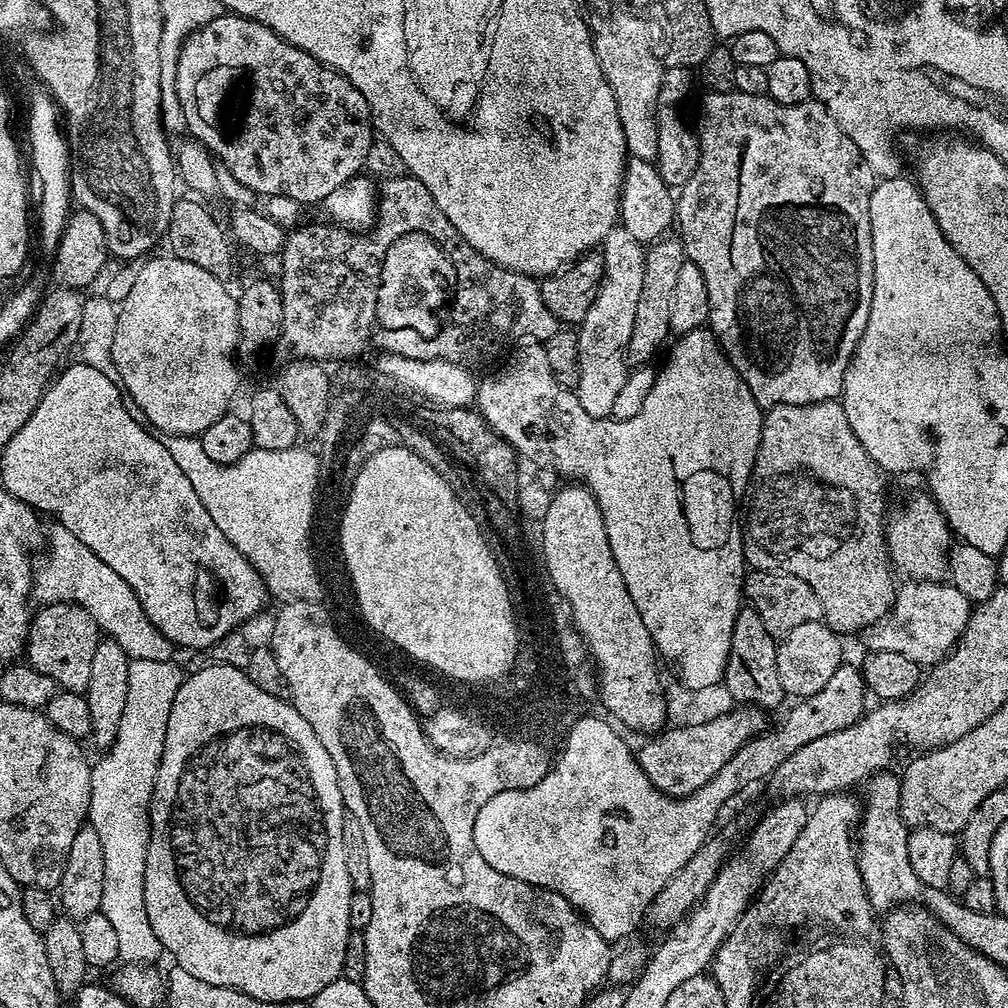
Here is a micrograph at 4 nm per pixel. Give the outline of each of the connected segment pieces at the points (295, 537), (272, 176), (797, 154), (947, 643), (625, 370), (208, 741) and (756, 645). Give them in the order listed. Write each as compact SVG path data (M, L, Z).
M168 436L166 443L174 462L178 462L182 474L194 486L194 494L206 506L206 514L214 518L214 526L238 546L238 550L258 570L268 588L269 597L273 601L280 600L289 604L295 600L323 601L326 596L325 581L318 560L309 559L306 546L308 533L309 508L312 506L312 489L315 484L315 464L313 457L305 456L304 452L286 450L262 450L253 447L238 462L219 464L207 456L202 450L202 442L194 436Z
M221 14L203 24L195 32L189 32L180 48L174 83L176 83L176 94L180 98L180 108L184 111L184 120L188 123L189 130L192 131L191 139L207 148L221 165L224 163L228 167L229 174L242 187L257 192L261 198L285 196L294 198L296 203L301 206L319 205L330 194L334 194L334 190L338 190L338 186L342 186L354 176L361 175L366 162L366 154L374 143L372 111L366 98L362 98L362 90L358 90L358 86L354 86L342 73L335 72L330 66L320 62L318 58L306 54L306 50L286 42L284 37L267 28L265 24L259 24L256 20L247 20L244 16Z
M738 91L708 92L700 104L704 121L698 124L700 161L694 178L679 189L676 196L675 227L680 227L678 239L684 244L687 263L702 270L706 278L708 295L707 327L716 336L724 357L746 382L750 394L767 410L779 404L813 404L837 399L844 391L844 375L852 360L854 350L866 330L870 318L870 302L874 294L874 250L870 234L870 194L875 190L878 177L862 158L858 146L842 134L842 126L830 118L826 106L813 98L797 104L774 102L770 97L742 94Z
M912 580L901 583L896 590L892 609L863 633L868 652L903 654L910 662L931 666L943 660L958 642L974 604L951 582Z
M612 228L602 245L604 277L594 306L586 310L586 318L578 325L578 382L575 386L582 410L596 420L611 417L618 390L626 382L630 368L626 363L626 349L630 342L630 330L634 330L634 313L638 306L638 294L642 294L642 270L645 245L630 235L625 228Z
M208 662L205 668L200 668L196 673L185 675L178 694L174 694L174 706L170 706L170 722L166 722L166 742L162 750L162 762L158 766L158 778L154 782L154 794L152 795L152 807L148 809L148 817L152 823L152 837L146 850L146 882L144 883L144 901L146 902L146 918L150 918L150 926L154 926L154 934L158 934L158 942L165 953L173 956L175 967L186 970L186 974L194 974L194 978L202 978L202 982L210 982L210 986L226 986L238 990L242 994L250 994L250 998L258 998L262 1002L290 1002L291 1000L303 1000L310 1002L330 982L341 979L342 958L346 958L346 942L348 941L350 922L350 898L353 894L353 886L350 882L350 874L346 874L346 850L342 846L342 826L346 809L342 790L338 782L338 770L334 770L334 762L330 754L326 754L326 746L318 742L318 734L310 730L310 722L298 714L298 710L289 701L274 698L274 694L266 694L266 690L258 690L254 682L250 682L248 673L234 666Z
M751 606L741 607L739 614L734 618L734 630L730 638L730 654L724 667L724 678L722 681L723 687L728 687L729 694L736 699L733 701L771 710L771 708L778 707L783 700L786 700L786 693L782 690L782 682L778 682L777 643L777 637L772 636L770 630L766 630L762 618L758 618L756 611Z

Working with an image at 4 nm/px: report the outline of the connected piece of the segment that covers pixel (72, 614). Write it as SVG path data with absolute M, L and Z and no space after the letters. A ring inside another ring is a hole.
M71 602L46 604L33 615L32 624L28 627L26 660L34 670L49 675L63 691L83 693L90 682L90 665L94 658L94 650L100 645L101 639L100 627L82 606Z

